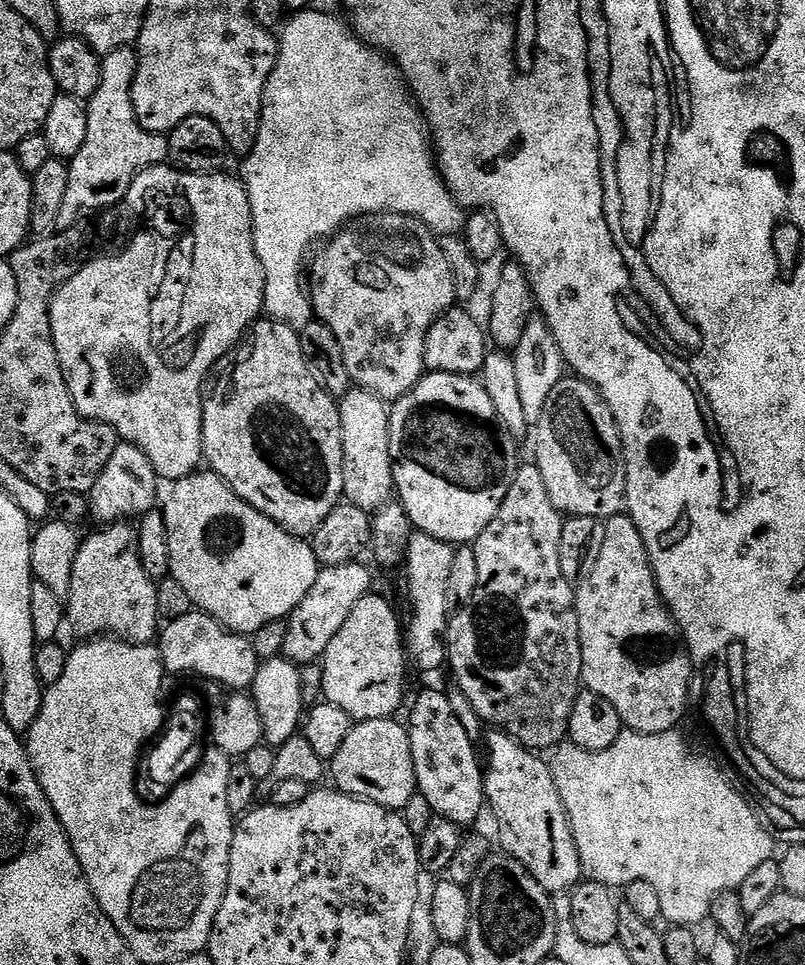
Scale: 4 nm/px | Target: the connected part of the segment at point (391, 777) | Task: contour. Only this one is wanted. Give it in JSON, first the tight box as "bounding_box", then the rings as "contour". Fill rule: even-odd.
{"bounding_box":[330,719,418,810],"contour":[[[399,719],[361,720],[353,723],[350,734],[346,734],[346,742],[338,746],[338,754],[330,761],[330,780],[339,791],[348,796],[356,796],[360,800],[369,800],[383,808],[403,810],[412,795],[418,792],[416,775],[414,774],[414,754],[410,750],[410,738],[407,727],[399,724]]]}

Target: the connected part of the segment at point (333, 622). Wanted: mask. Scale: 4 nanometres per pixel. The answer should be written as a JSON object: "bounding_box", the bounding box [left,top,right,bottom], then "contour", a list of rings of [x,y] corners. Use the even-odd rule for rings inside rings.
{"bounding_box":[283,562,372,666],"contour":[[[353,562],[332,567],[321,567],[314,586],[310,586],[310,594],[298,602],[298,606],[287,617],[288,629],[284,632],[283,655],[297,666],[312,664],[323,657],[326,646],[342,630],[342,622],[350,618],[354,606],[363,596],[369,595],[372,588],[372,572],[363,562]]]}

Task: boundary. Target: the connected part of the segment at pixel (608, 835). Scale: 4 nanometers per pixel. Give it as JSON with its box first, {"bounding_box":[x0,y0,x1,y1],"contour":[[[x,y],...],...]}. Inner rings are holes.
{"bounding_box":[550,730,774,926],"contour":[[[624,730],[621,731],[620,737],[614,743],[601,752],[591,752],[568,742],[555,749],[554,755],[556,757],[551,757],[550,767],[554,782],[558,786],[558,794],[564,803],[564,813],[568,815],[568,821],[572,827],[574,842],[578,846],[583,875],[587,879],[595,880],[597,884],[605,884],[606,887],[613,890],[623,889],[639,880],[650,882],[650,886],[654,886],[654,891],[658,893],[660,915],[665,921],[669,920],[667,922],[669,925],[697,926],[696,924],[702,923],[707,916],[709,919],[717,896],[724,892],[739,889],[740,884],[746,882],[746,878],[750,878],[750,874],[754,870],[758,870],[758,866],[767,864],[773,859],[772,844],[774,845],[774,837],[764,827],[760,817],[756,815],[755,808],[746,799],[743,791],[731,779],[728,781],[720,773],[718,765],[711,764],[704,756],[695,756],[687,748],[683,738],[678,733],[679,731],[673,730],[662,734],[642,734],[641,732]]]}

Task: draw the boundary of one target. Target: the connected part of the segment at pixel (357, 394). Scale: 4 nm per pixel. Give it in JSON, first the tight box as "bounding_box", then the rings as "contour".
{"bounding_box":[339,387,394,514],"contour":[[[353,387],[339,397],[342,422],[342,450],[344,451],[343,499],[354,507],[372,514],[380,509],[394,494],[392,459],[390,458],[390,408],[383,400],[366,390]]]}

